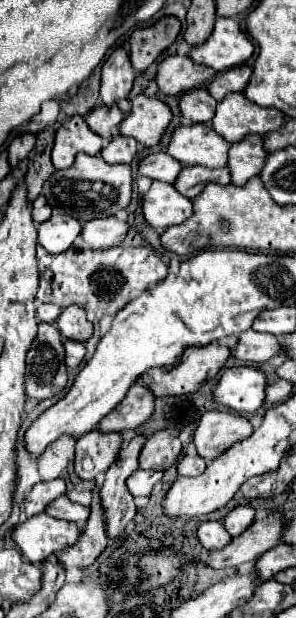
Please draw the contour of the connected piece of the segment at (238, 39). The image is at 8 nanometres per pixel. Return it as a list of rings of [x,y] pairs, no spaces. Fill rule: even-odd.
[[[217,18],[213,34],[207,38],[207,42],[195,46],[189,56],[197,64],[205,64],[217,72],[223,72],[243,64],[253,50],[253,42],[241,32],[237,20]]]

